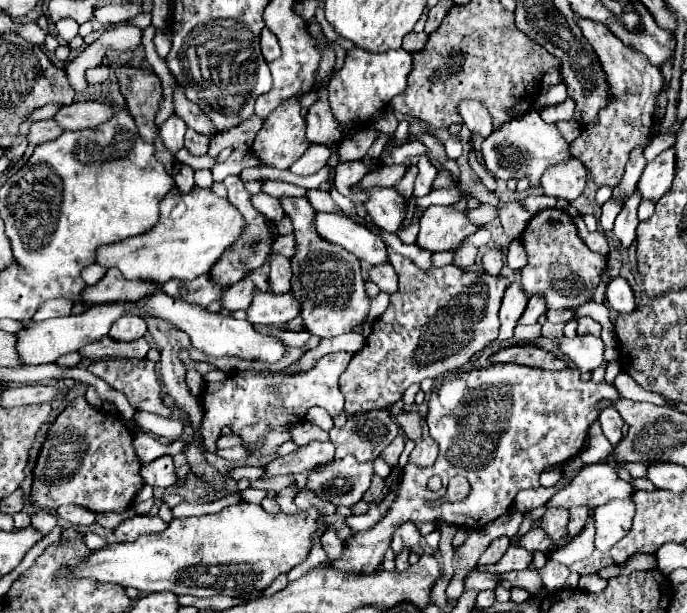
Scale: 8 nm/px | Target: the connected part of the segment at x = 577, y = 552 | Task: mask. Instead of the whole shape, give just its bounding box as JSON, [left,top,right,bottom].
[548,509,594,566]

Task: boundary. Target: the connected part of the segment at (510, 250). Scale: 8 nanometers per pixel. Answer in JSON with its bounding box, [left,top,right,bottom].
[506,240,526,268]

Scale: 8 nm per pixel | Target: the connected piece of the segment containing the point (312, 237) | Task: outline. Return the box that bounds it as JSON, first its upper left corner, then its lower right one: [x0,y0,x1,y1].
[280,196,370,338]

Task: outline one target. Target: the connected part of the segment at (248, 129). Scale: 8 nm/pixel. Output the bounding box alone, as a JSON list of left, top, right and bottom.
[208,114,264,158]

